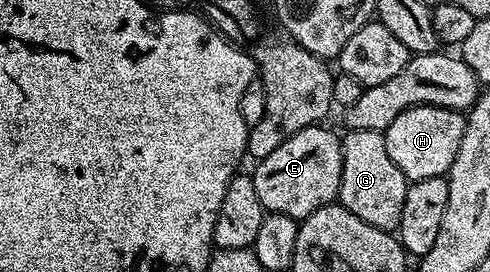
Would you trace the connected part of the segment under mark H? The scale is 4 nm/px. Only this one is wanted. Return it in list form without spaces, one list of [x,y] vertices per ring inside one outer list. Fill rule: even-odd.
[[[423,105],[408,107],[403,113],[399,113],[383,134],[391,161],[399,165],[406,180],[412,181],[440,175],[448,176],[455,161],[455,153],[459,153],[459,141],[463,141],[464,132],[465,115],[462,112],[435,105]]]

